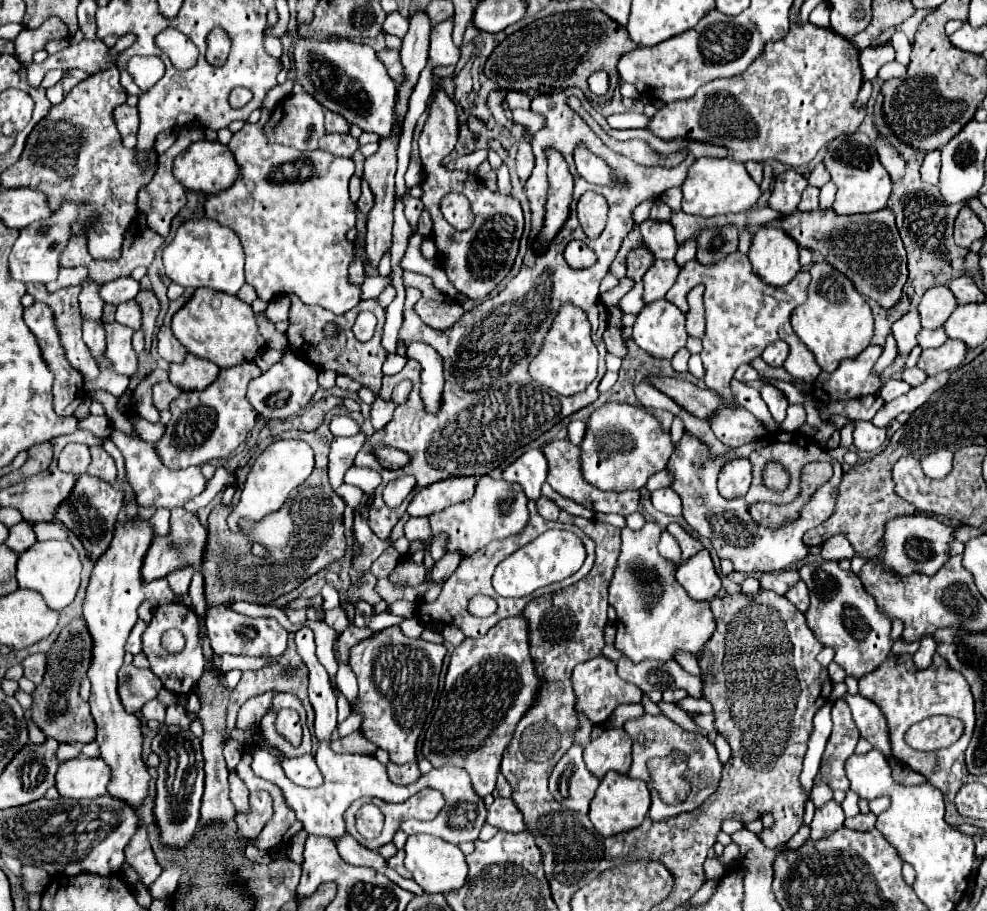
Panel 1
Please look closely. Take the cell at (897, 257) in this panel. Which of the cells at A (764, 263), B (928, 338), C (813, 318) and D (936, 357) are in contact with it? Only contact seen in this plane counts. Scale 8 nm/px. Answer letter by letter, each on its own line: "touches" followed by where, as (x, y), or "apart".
A: touches (786, 234)
B: apart
C: touches (845, 275)
D: apart

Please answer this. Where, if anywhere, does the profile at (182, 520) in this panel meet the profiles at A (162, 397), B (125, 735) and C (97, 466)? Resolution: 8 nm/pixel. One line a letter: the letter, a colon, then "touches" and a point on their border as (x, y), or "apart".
A: apart
B: touches (142, 565)
C: apart

